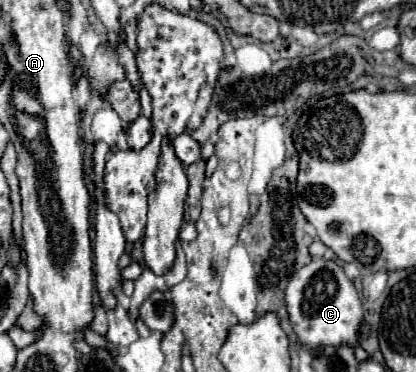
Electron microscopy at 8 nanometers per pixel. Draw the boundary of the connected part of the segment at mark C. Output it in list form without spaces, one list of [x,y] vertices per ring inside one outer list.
[[[313,258],[305,268],[297,270],[285,290],[289,322],[301,344],[309,344],[315,352],[319,344],[339,346],[347,342],[357,346],[357,328],[363,322],[363,306],[353,282],[345,276],[343,268],[325,258]]]

